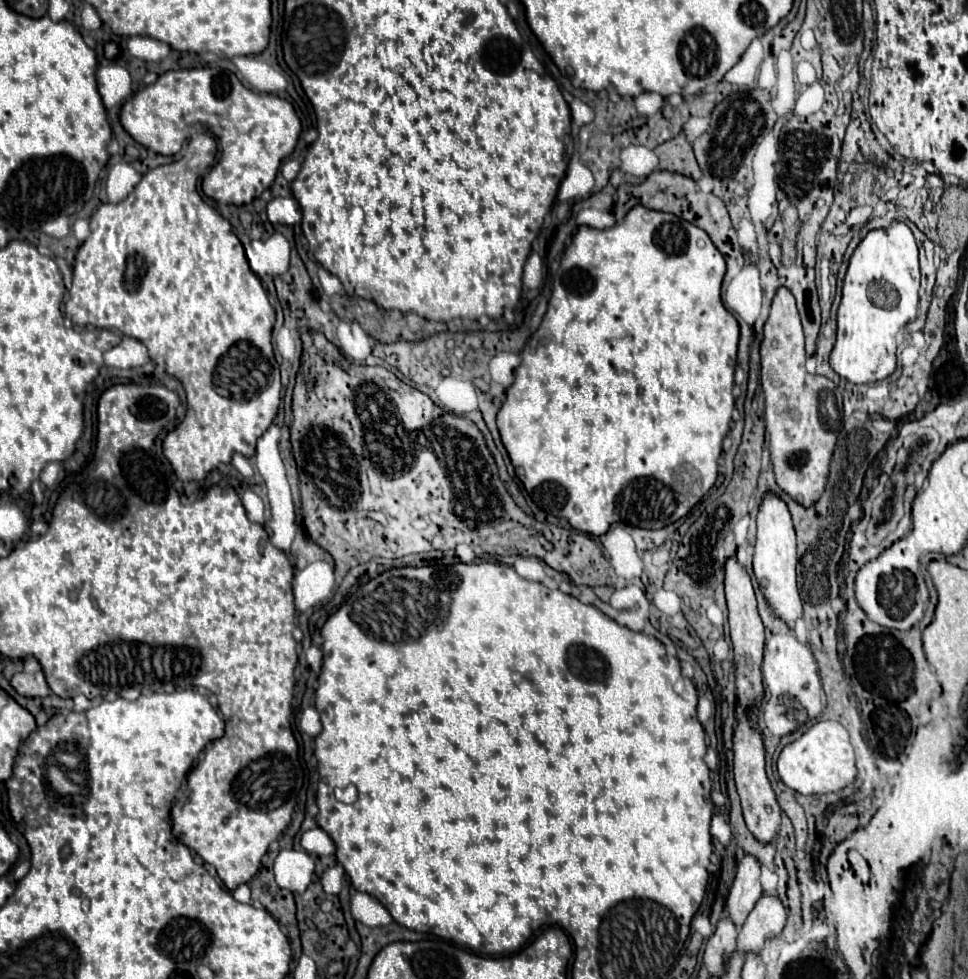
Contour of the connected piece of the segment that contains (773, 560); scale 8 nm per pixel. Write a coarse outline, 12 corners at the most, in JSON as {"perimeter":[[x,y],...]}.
{"perimeter":[[766,492],[754,574],[790,628],[802,616],[788,504]]}

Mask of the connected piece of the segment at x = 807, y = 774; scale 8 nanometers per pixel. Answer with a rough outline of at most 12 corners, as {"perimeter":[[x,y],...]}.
{"perimeter":[[812,724],[784,746],[778,774],[806,796],[856,776],[848,730]]}

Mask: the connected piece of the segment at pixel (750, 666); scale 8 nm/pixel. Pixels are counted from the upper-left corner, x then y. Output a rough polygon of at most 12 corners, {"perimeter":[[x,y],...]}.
{"perimeter":[[730,556],[726,600],[738,702],[762,698],[764,626],[752,578]]}

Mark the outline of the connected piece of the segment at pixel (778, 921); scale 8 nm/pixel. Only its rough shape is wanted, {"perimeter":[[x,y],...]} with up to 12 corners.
{"perimeter":[[762,894],[738,934],[738,950],[762,952],[780,934],[786,908]]}

